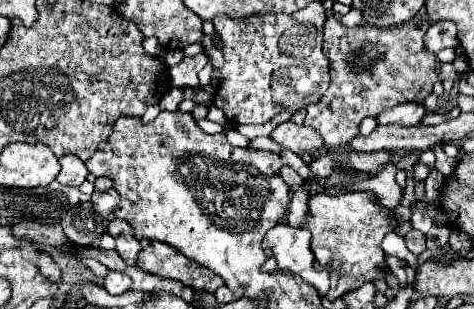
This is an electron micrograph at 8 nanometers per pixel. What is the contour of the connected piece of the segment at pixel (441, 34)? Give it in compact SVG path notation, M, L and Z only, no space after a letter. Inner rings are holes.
M440 20L438 24L430 24L430 28L424 36L424 44L434 54L444 48L456 48L458 46L456 24L450 20Z

